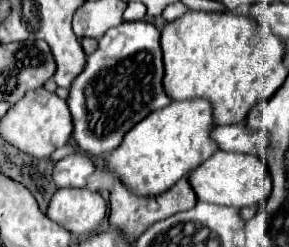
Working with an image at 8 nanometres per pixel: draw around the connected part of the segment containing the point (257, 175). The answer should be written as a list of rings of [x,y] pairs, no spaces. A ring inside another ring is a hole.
[[[222,150],[212,154],[204,164],[200,164],[190,174],[190,184],[198,200],[210,202],[210,204],[234,206],[234,208],[260,204],[270,196],[270,190],[272,190],[268,168],[258,154],[238,154],[238,152],[222,152]]]

